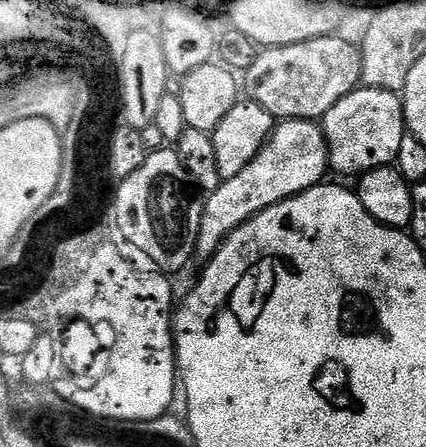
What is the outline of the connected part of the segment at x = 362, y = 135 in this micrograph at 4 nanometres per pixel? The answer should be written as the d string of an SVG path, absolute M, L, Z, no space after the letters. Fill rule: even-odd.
M354 89L322 116L320 124L326 136L330 169L351 179L373 169L393 166L398 160L400 139L408 135L401 96L382 89Z

